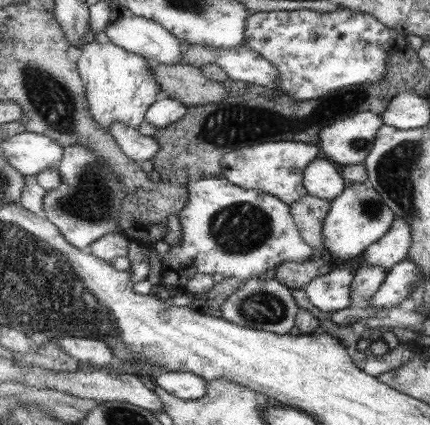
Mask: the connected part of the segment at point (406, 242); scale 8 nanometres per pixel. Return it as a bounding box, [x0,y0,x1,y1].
[364,216,413,270]

